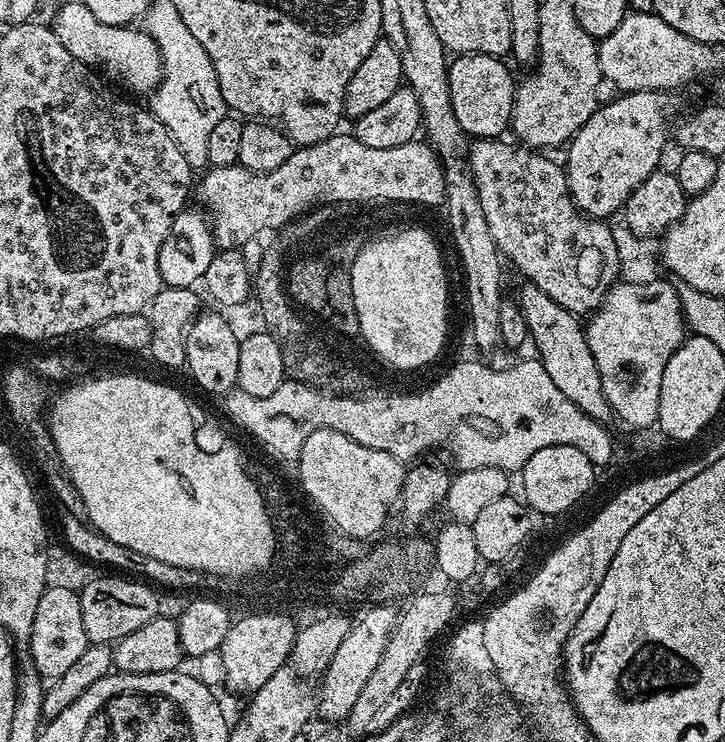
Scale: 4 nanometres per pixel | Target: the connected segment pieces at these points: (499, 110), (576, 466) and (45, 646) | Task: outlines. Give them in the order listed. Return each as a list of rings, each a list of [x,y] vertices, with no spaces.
[[[460,54],[447,65],[450,88],[450,106],[453,107],[458,125],[469,138],[491,140],[509,131],[512,107],[516,97],[517,81],[499,56],[486,54]]]
[[[546,446],[546,450],[538,450],[538,454],[530,457],[519,473],[518,479],[524,483],[523,503],[533,513],[541,512],[544,516],[560,516],[563,512],[570,511],[591,490],[592,483],[596,480],[596,472],[598,472],[597,465],[592,464],[590,458],[582,454],[582,450],[574,446]]]
[[[52,586],[44,589],[38,602],[38,614],[34,614],[32,636],[26,642],[26,648],[32,651],[30,662],[37,674],[45,681],[57,680],[89,646],[86,638],[86,626],[82,626],[82,606],[80,593],[65,587]]]

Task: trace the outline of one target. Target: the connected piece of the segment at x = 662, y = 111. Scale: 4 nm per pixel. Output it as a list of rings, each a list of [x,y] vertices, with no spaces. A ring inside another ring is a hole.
[[[625,92],[609,104],[601,103],[594,114],[581,126],[567,145],[568,189],[576,207],[585,216],[609,218],[623,209],[630,194],[651,172],[661,167],[664,147],[670,144],[670,125],[673,123],[672,96],[666,92]]]

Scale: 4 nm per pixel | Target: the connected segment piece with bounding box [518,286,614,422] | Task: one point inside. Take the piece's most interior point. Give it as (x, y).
(561, 338)

